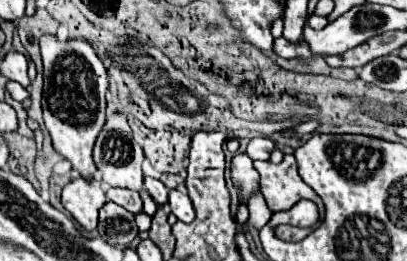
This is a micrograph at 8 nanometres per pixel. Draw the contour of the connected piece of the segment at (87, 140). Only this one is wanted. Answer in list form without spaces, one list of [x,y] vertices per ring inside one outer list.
[[[52,35],[40,39],[40,51],[44,61],[44,123],[52,137],[54,149],[72,163],[84,179],[92,179],[96,165],[92,161],[92,147],[98,133],[104,127],[106,91],[110,87],[110,77],[94,49],[84,39],[60,43]]]

